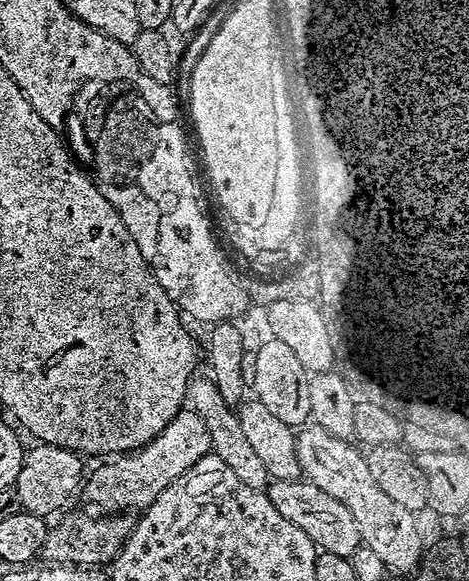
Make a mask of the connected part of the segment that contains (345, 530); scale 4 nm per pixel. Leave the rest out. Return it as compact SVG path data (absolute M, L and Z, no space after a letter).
M307 481L288 483L271 482L268 494L272 505L296 529L300 529L310 538L319 552L327 551L327 556L338 561L346 561L359 550L358 525L351 513L327 495L316 485Z

